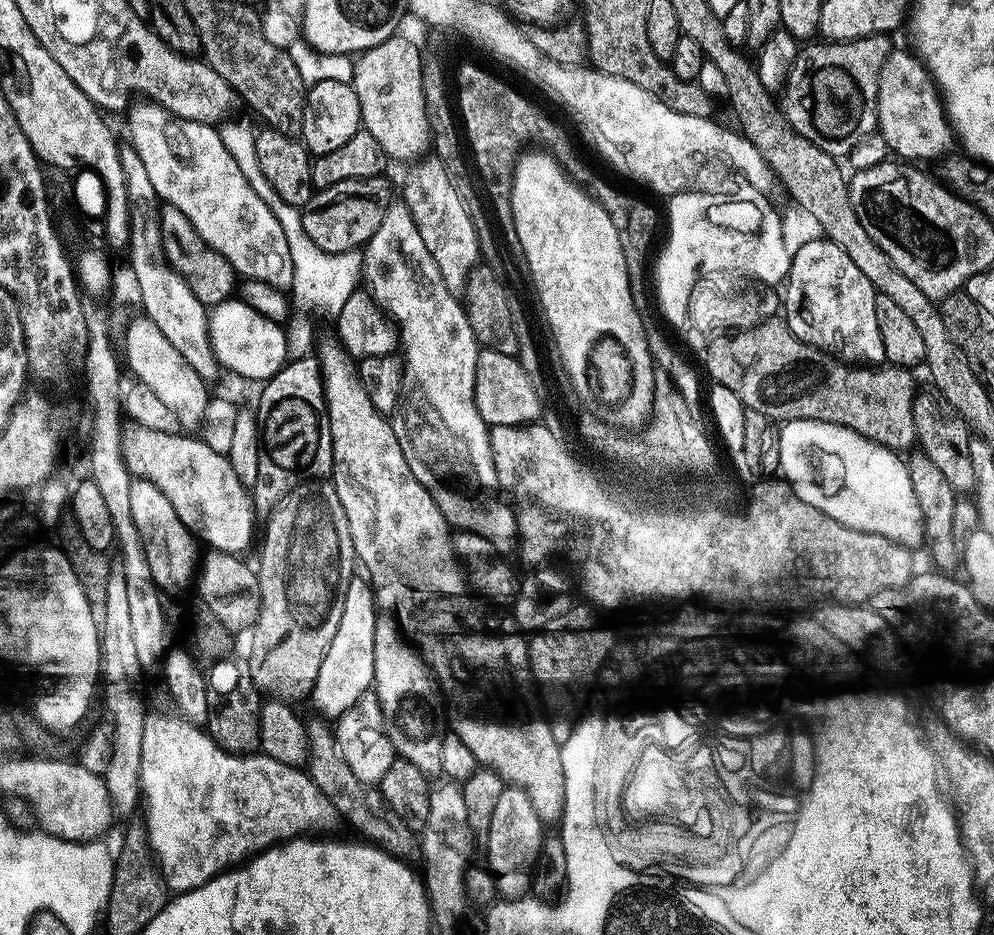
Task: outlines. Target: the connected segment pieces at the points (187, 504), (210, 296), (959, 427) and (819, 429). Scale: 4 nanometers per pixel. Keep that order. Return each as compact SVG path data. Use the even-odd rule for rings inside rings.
M137 422L128 423L120 434L121 458L131 475L152 482L170 500L192 535L203 543L205 540L209 549L245 553L252 540L253 497L239 481L227 455L215 452L207 442L195 440L192 434L163 432Z
M161 203L158 211L161 242L168 267L185 280L198 302L205 306L215 306L229 299L238 284L236 269L230 266L230 262L226 262L226 258L222 258L222 254L218 254L218 250L214 250L201 238L198 230L194 230L190 218L186 218L178 206Z
M927 390L928 392L917 391L912 397L912 413L914 414L914 426L916 427L916 439L918 441L919 451L926 454L926 458L930 458L930 462L934 462L934 466L938 466L938 470L942 470L946 482L950 482L950 486L955 488L959 493L968 494L976 487L976 479L974 478L974 462L970 458L970 442L974 439L966 421L956 415L950 402L946 402L946 398L941 392L935 390Z
M789 420L779 429L780 466L795 496L810 506L818 506L822 514L830 514L838 522L854 530L878 534L890 538L896 544L903 544L909 550L923 545L926 540L924 514L918 504L914 486L910 484L907 463L900 460L895 451L867 440L862 434L841 424L818 422L817 420Z

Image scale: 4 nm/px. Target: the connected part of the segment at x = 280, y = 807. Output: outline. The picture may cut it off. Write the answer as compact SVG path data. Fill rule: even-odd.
M190 723L185 728L180 728L180 730L160 730L160 734L158 734L158 730L144 728L142 734L140 791L143 799L148 799L148 833L146 833L146 839L155 859L158 861L158 867L163 875L165 885L176 894L193 892L195 888L202 888L205 884L209 884L214 877L220 875L221 872L231 869L233 866L239 865L241 862L247 861L249 858L281 842L294 841L303 837L305 834L311 833L308 832L311 828L326 828L328 820L332 820L332 814L336 811L334 805L328 808L328 805L331 804L330 798L326 798L326 794L322 794L322 790L318 790L318 786L313 782L307 771L296 766L283 764L276 761L274 757L265 754L234 756L224 752L221 756L218 756L212 750L214 745L216 743L212 741L212 737L208 735L207 731L201 730Z

